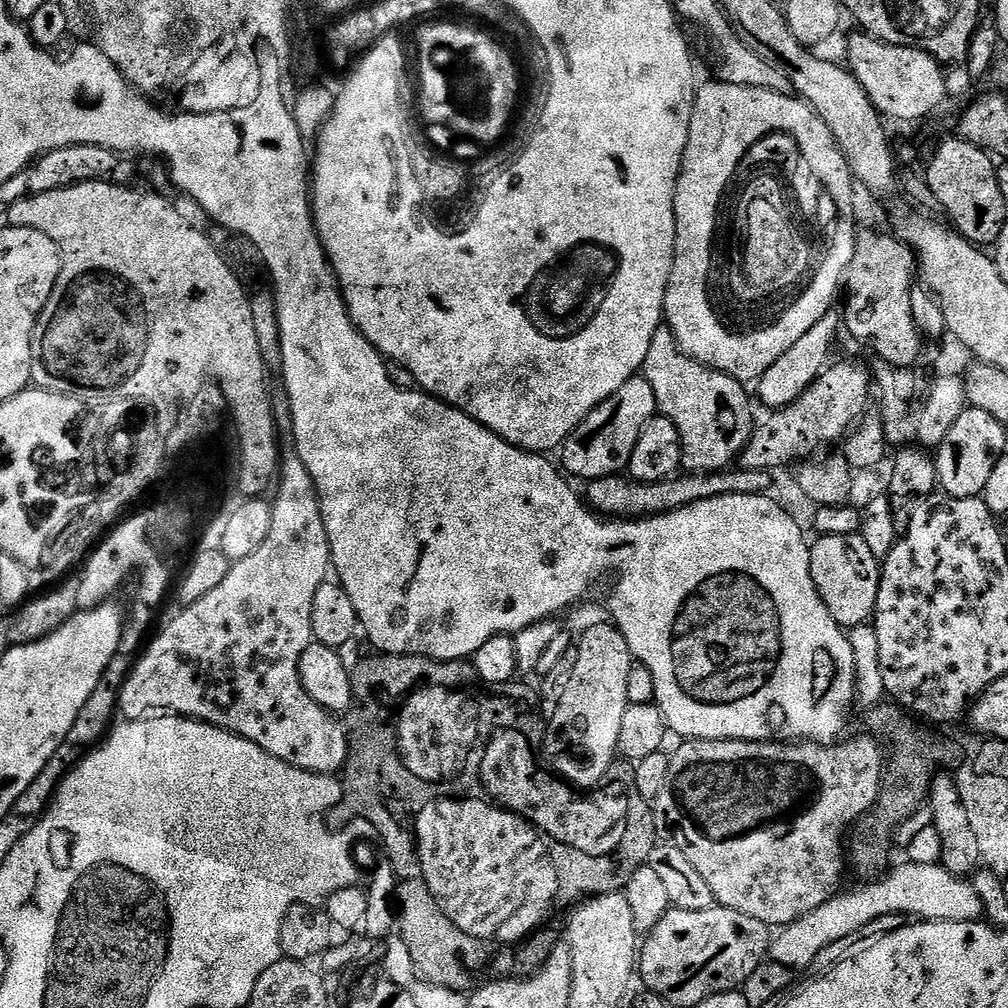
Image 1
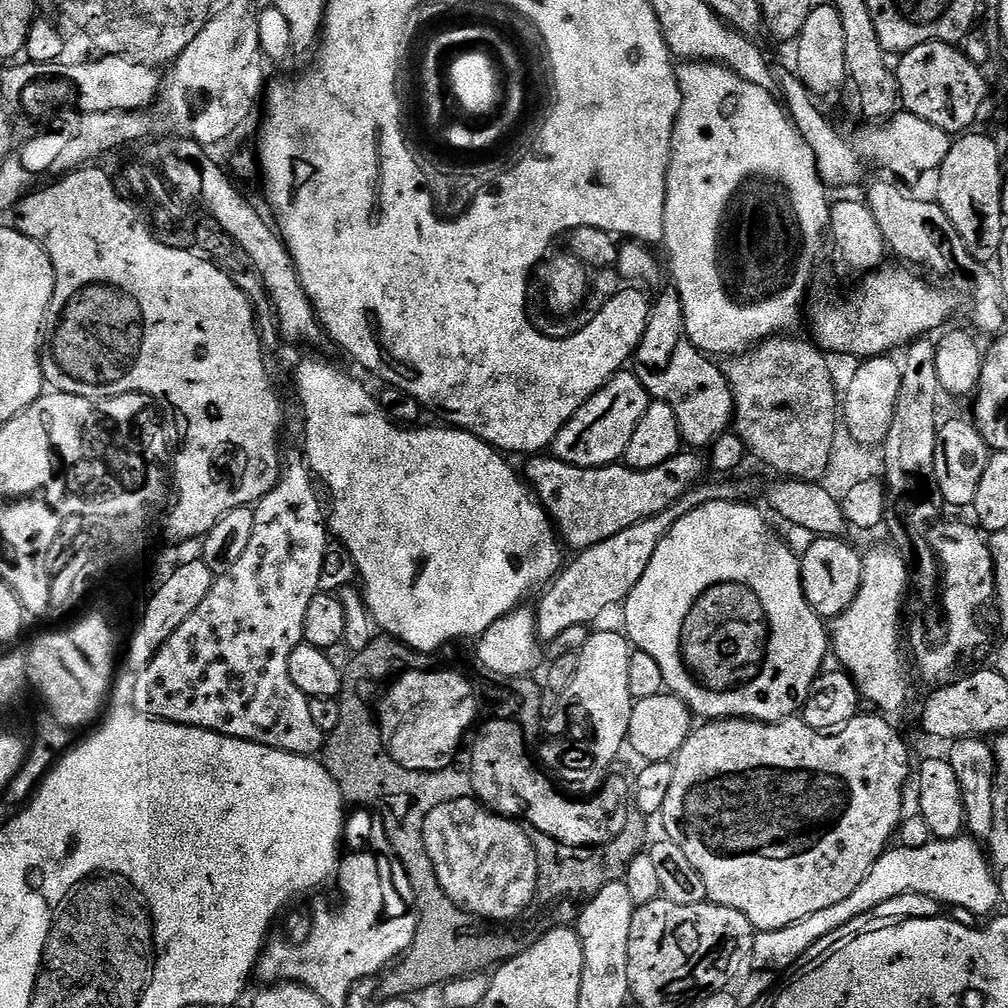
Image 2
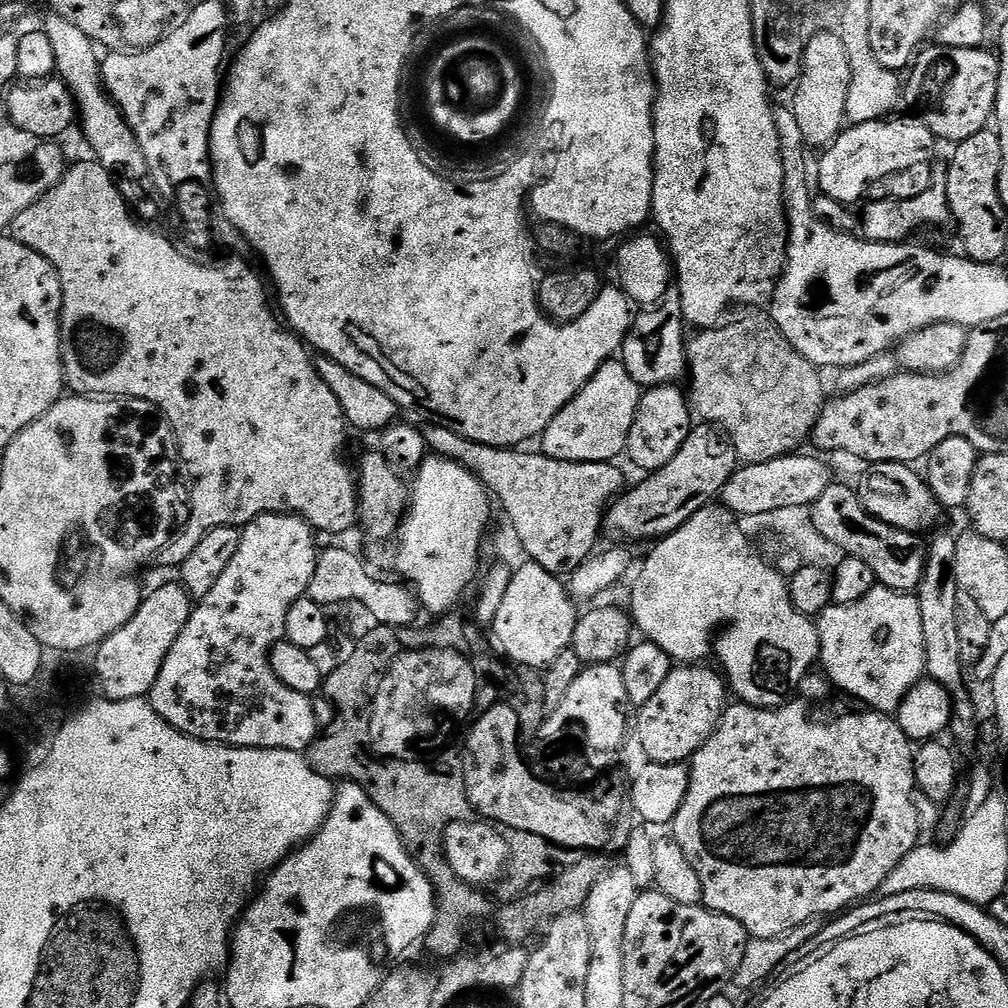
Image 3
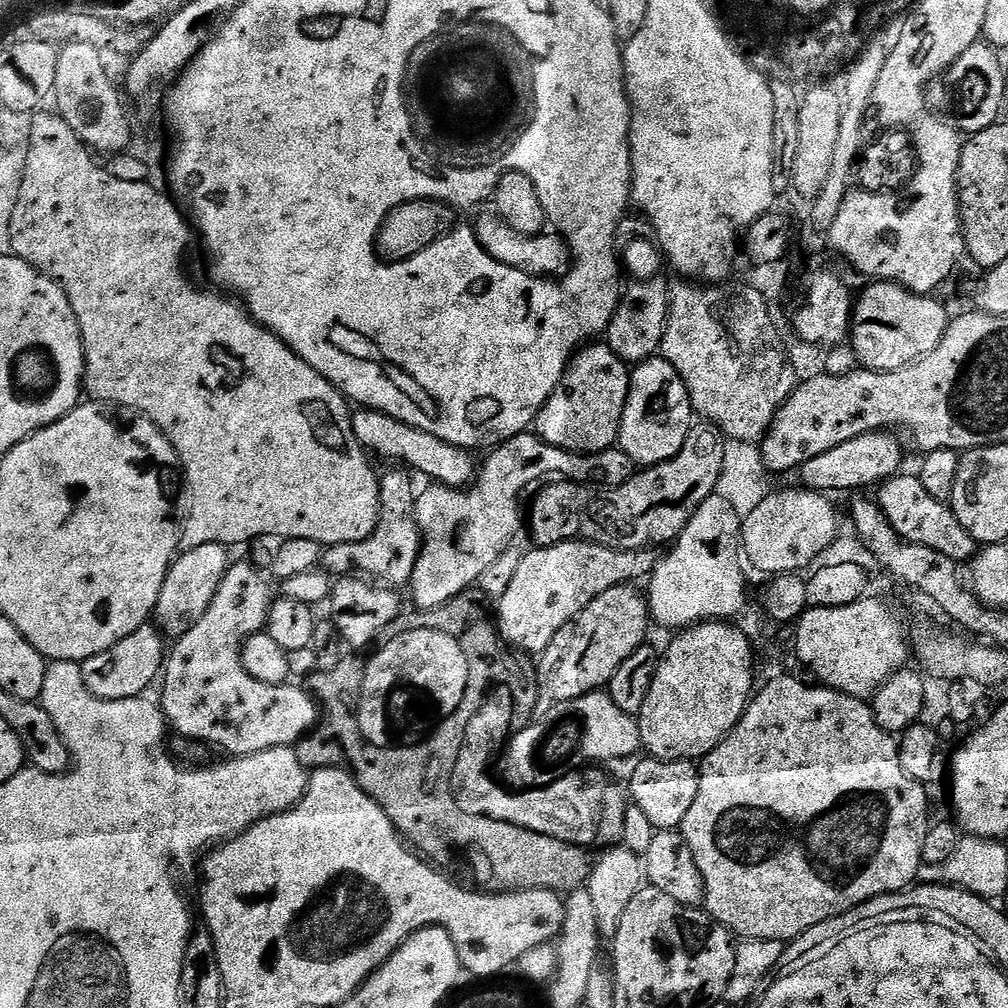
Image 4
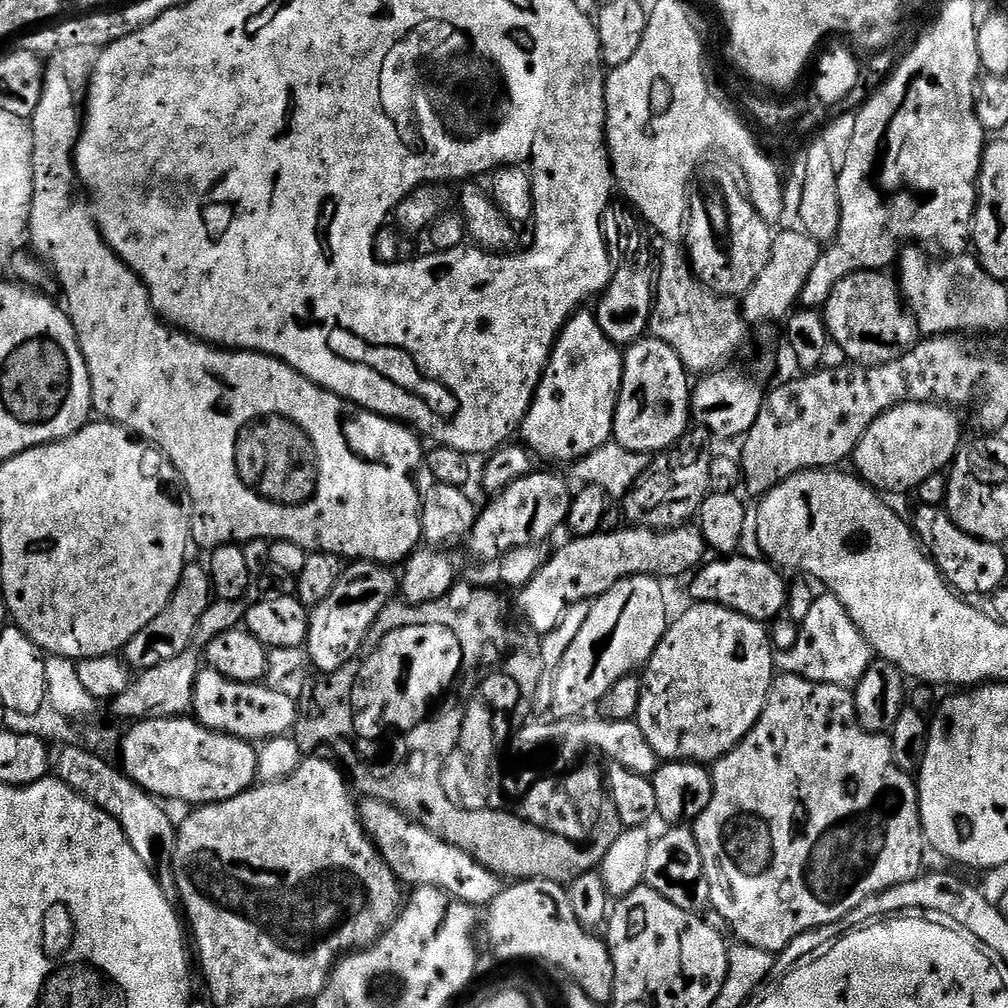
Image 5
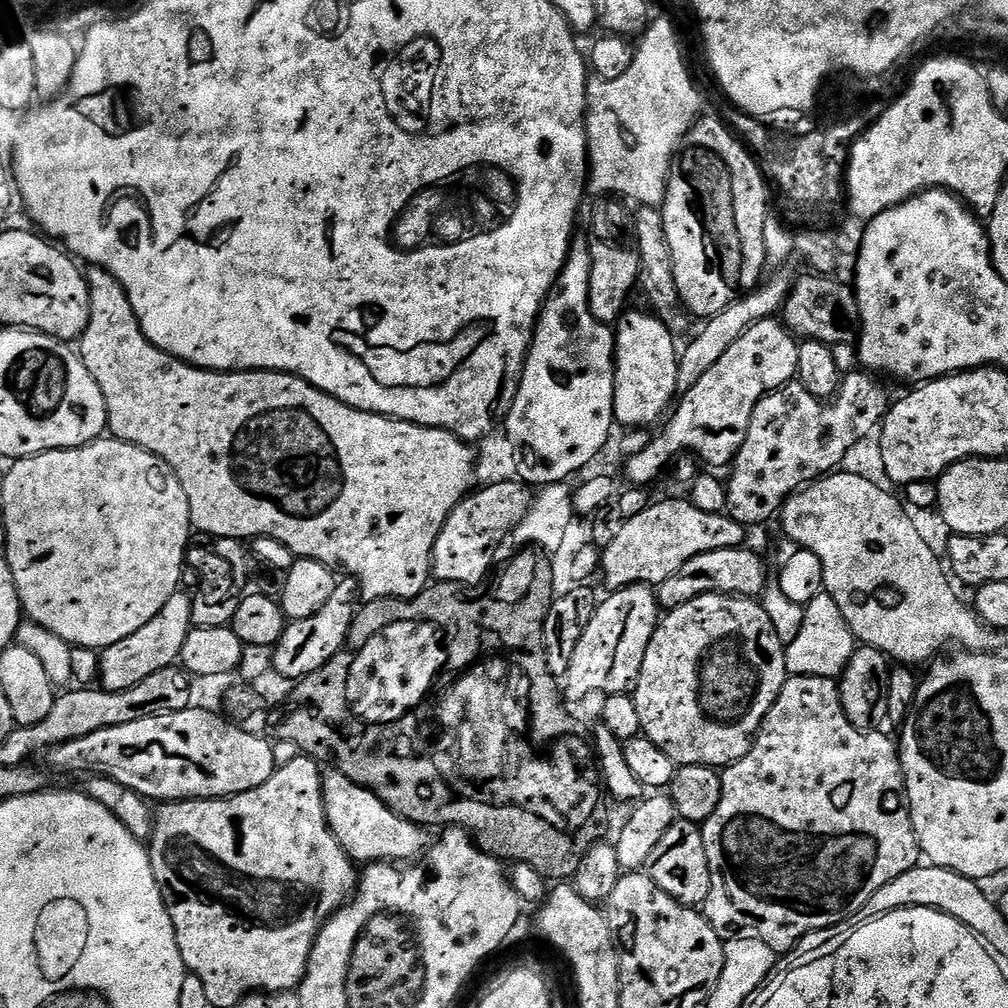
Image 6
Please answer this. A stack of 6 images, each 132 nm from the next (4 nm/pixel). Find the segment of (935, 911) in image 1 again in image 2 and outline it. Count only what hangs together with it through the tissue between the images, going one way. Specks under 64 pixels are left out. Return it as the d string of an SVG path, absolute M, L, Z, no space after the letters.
M972 837L955 840L929 840L926 846L905 848L889 847L874 862L870 874L862 878L858 890L850 894L850 898L838 902L838 906L830 906L826 910L818 910L818 914L810 914L810 918L802 918L802 922L794 922L794 926L786 926L782 930L766 930L756 932L752 937L751 963L761 972L775 972L795 969L796 963L820 939L836 930L842 930L859 916L884 902L899 901L899 896L908 896L913 892L916 896L929 896L929 901L937 905L949 904L949 909L961 908L970 911L973 917L987 917L1000 904L1000 883L991 866L989 857L979 841Z

